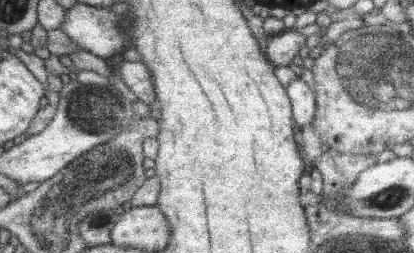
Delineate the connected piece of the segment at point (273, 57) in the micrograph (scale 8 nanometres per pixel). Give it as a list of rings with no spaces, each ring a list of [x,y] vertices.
[[[294,29],[282,31],[271,37],[265,46],[265,57],[269,58],[277,67],[289,65],[291,59],[297,56],[301,50],[306,38],[305,35]]]

